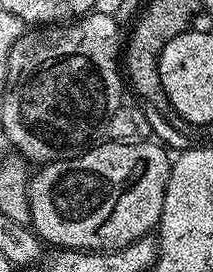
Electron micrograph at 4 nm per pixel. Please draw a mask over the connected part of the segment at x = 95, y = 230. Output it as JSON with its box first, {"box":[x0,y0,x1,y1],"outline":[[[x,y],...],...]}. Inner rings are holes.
{"box":[31,141,171,251],"outline":[[[157,141],[104,142],[32,172],[31,226],[42,244],[71,251],[117,251],[146,238],[160,223],[171,155]]]}

